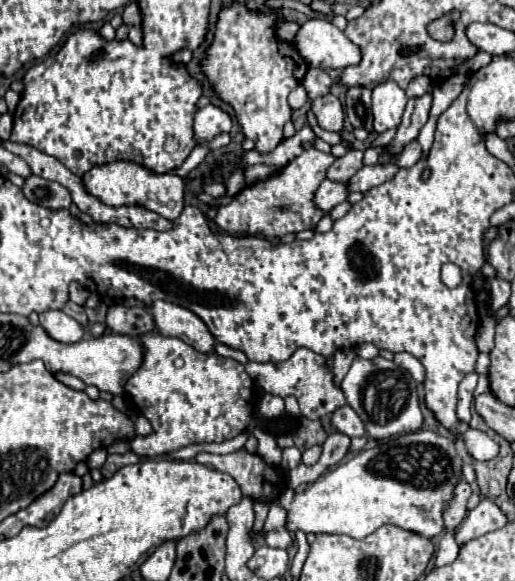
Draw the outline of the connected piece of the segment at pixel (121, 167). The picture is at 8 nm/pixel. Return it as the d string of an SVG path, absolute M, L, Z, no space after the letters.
M119 160L103 166L93 166L83 174L81 180L85 190L107 206L143 206L167 220L175 220L185 206L187 178L177 174L153 174L151 170L133 162Z

